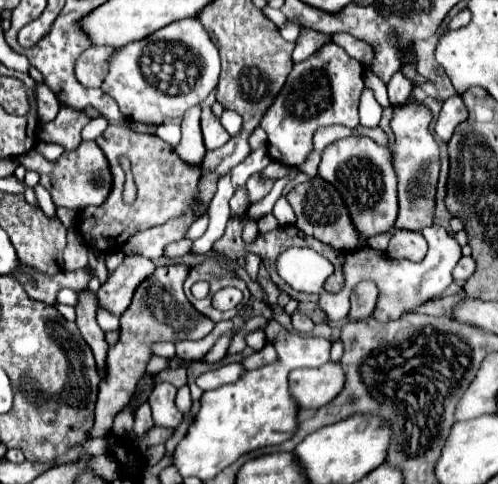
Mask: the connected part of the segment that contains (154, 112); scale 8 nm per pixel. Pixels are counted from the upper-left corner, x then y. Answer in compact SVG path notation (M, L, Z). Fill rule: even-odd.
M197 19L173 21L171 25L165 25L163 29L151 33L143 41L135 41L127 47L119 49L117 53L113 53L113 57L109 57L107 63L109 63L109 73L107 73L101 89L117 101L121 113L129 121L147 123L147 125L161 125L167 117L183 117L183 113L187 109L199 105L217 87L217 79L219 79L219 71L221 71L217 47L211 45L207 31L203 29L203 25ZM175 61L185 61L187 63L185 69L179 69L175 65Z

